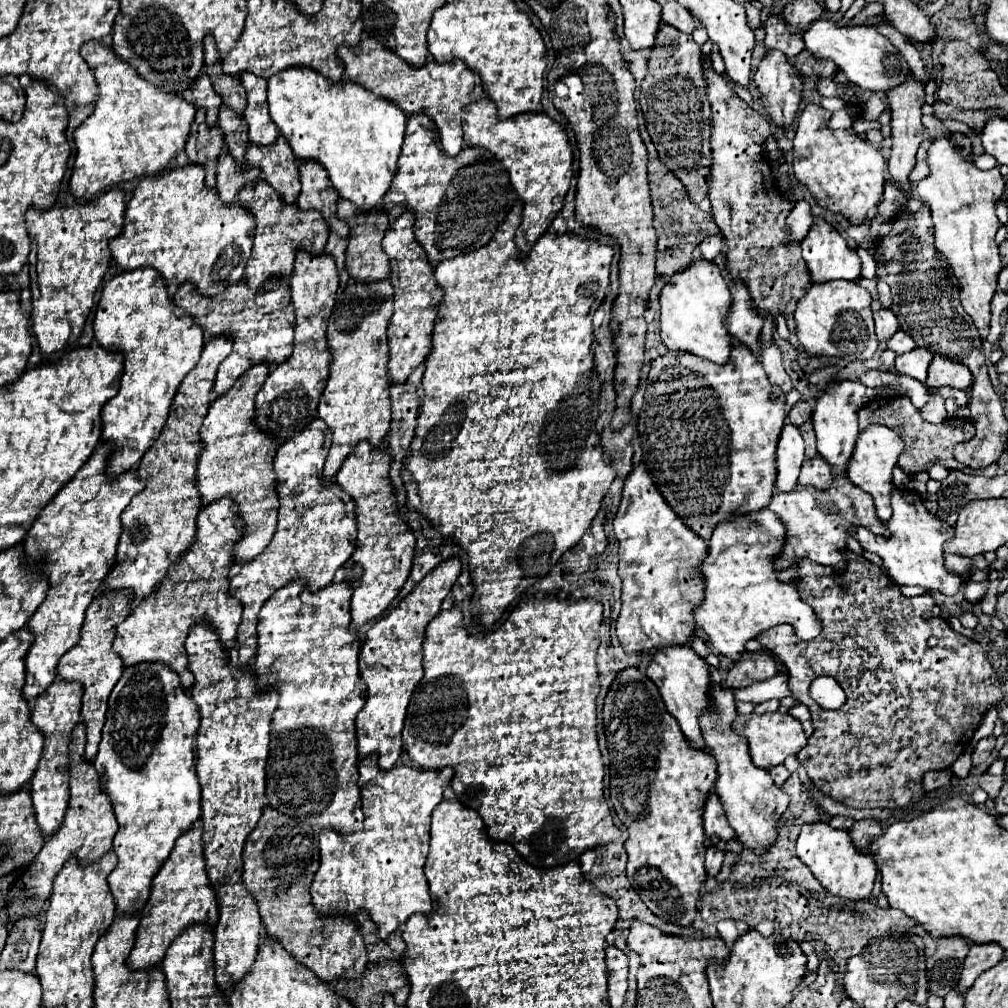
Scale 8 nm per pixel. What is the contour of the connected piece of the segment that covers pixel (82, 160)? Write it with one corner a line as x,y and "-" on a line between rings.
88,42
82,46
84,60
94,72
98,84
98,100
92,116
88,116
76,130
74,130
74,144
76,144
76,162
70,176
70,192
78,200
92,200
92,196
104,192
110,186
128,180
140,178
154,178
160,176
168,164
176,158
178,150
184,150
190,124
194,120
196,108
184,102
176,94
166,94
138,76
138,72
124,60
112,52
112,48
102,46
102,42

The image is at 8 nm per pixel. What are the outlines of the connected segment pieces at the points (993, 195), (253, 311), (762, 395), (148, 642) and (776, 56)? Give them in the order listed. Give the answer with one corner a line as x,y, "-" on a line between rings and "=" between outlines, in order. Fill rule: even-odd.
942,136
928,142
926,162
930,174
916,184
916,194
930,208
936,248
948,258
948,264
960,282
960,302
974,320
980,336
986,338
990,326
990,302
996,292
996,276
1002,268
994,240
1000,228
996,200
1004,192
1006,180
998,170
980,170
964,156
960,146
=
188,282
174,294
174,304
188,312
194,322
204,330
204,336
232,338
232,354
222,362
212,388
214,396
226,394
234,382
252,366
268,364
278,366
292,354
294,340
294,306
290,302
288,282
268,282
264,288
252,290
244,282
232,284
216,298
204,298
=
732,344
732,352
730,352
730,362
728,364
712,364
710,360
698,358
694,354
686,354
686,352
666,352
666,356
654,360
650,364
650,374
648,374
648,388
644,394
644,404
642,410
638,414
638,432
640,432
640,444
644,450
644,464
648,468
648,472
652,474
656,486
660,488
662,496
666,498
666,502
672,506
672,510
686,522
686,526
690,526
698,536
702,536
704,540
708,540
712,536
714,526
730,516
730,514
746,514
752,510
760,510
764,506
768,506
770,496
774,492
774,482
776,482
776,462
774,462
774,448
776,448
776,440
780,434
780,428
784,426
784,418
786,418
786,406
784,406
786,394
782,392
780,386
772,384
766,378
766,372
762,370
762,364
758,360
756,354
752,354
752,350
746,344
=
222,498
204,506
196,520
196,542
174,566
170,566
162,586
150,598
144,598
134,612
116,628
114,652
120,654
124,666
142,662
160,662
178,672
182,688
192,688
192,672
186,668
184,640
192,624
206,622
220,632
224,652
232,652
236,644
236,628
240,624
242,604
228,594
228,568
232,566
232,546
242,536
238,508
230,498
=
772,50
766,54
754,74
756,90
758,90
758,100
762,108
766,110
766,116
778,126
778,128
788,128
794,124
794,118
798,114
798,104
802,100
802,80
800,74
794,70
792,62
782,54

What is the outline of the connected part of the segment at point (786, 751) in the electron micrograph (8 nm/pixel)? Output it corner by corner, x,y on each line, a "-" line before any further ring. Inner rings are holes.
784,712
738,714
736,720
732,722
732,726
748,740
752,762
758,768
764,768
764,770
782,764
788,756
798,754
798,750
806,746
806,734
802,730
802,724
796,718
792,718
790,714
784,714

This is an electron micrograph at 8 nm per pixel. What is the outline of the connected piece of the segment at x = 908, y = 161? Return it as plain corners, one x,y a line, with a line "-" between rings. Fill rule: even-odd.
910,76
906,82
902,82
902,86
896,86
894,90
886,92
888,96
888,106
890,106
890,114
892,114
892,152
888,158
888,172
894,178
894,182
910,192
910,182
908,182
908,174
912,172
912,168
916,166
914,156
918,146
924,140
924,128
922,128
922,104
924,104
924,82
920,82
916,76

